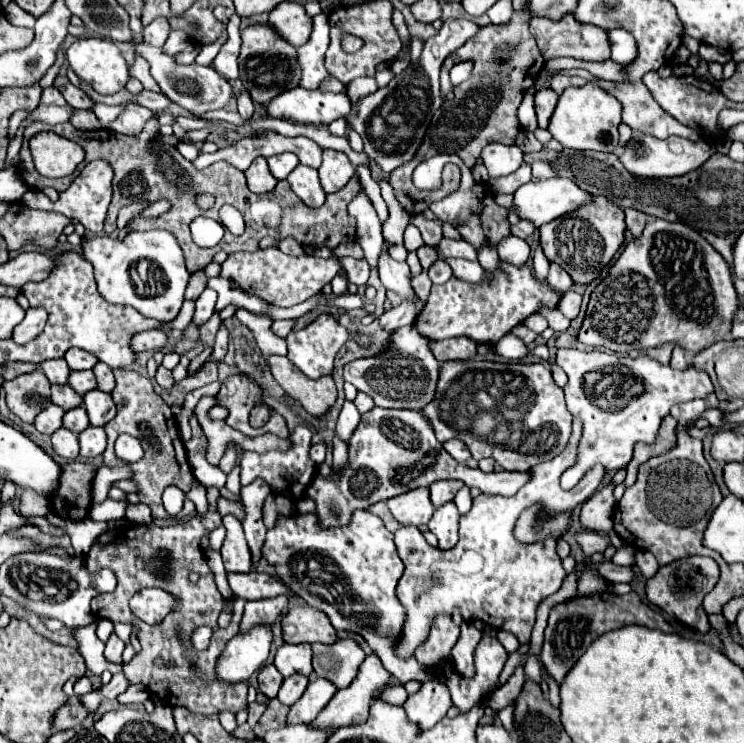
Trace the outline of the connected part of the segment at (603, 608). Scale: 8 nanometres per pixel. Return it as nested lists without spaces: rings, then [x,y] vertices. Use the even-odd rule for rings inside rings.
[[[602,591],[586,597],[574,597],[570,601],[554,605],[548,615],[546,639],[542,647],[542,663],[546,671],[560,683],[564,675],[570,671],[570,667],[574,665],[574,661],[578,661],[578,657],[590,647],[590,643],[596,637],[620,629],[624,625],[644,625],[650,629],[656,627],[666,633],[676,633],[674,627],[660,613],[656,613],[656,621],[654,621],[654,611],[646,603],[642,603],[642,599],[634,591],[628,595],[614,595],[610,591]]]

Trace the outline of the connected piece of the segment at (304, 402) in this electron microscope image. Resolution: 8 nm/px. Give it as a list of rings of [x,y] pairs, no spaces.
[[[270,357],[268,365],[280,387],[310,415],[322,417],[336,403],[338,393],[332,377],[320,377],[318,381],[312,381],[294,363],[290,363],[288,357]]]

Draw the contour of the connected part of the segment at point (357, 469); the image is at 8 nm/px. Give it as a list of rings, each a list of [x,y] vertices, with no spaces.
[[[374,407],[362,415],[350,445],[348,463],[342,473],[334,473],[328,481],[316,477],[308,487],[308,495],[316,501],[318,517],[324,527],[346,525],[354,509],[366,509],[372,503],[402,495],[406,491],[428,487],[434,481],[458,479],[468,487],[478,487],[486,495],[514,495],[528,481],[528,473],[492,471],[484,473],[454,461],[434,435],[434,427],[420,411]]]

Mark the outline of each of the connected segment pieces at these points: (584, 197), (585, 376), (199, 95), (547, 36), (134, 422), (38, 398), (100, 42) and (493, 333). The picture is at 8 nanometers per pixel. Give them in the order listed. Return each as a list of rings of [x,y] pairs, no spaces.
[[[544,179],[538,183],[528,181],[514,193],[518,215],[522,219],[530,219],[536,227],[586,203],[594,203],[594,195],[584,193],[570,179]]]
[[[558,349],[554,365],[562,367],[568,375],[564,387],[566,407],[582,421],[576,463],[562,473],[562,489],[572,489],[594,465],[602,465],[606,471],[626,467],[636,443],[652,443],[658,437],[660,423],[670,413],[672,405],[706,399],[714,393],[714,385],[706,371],[694,369],[694,365],[682,371],[670,369],[646,355],[630,359],[596,349]]]
[[[136,41],[134,45],[136,53],[140,53],[144,59],[148,59],[150,63],[150,73],[156,79],[156,83],[160,85],[160,89],[180,107],[184,107],[186,111],[194,113],[194,115],[202,115],[214,109],[224,109],[230,99],[234,97],[234,87],[222,77],[218,75],[212,67],[202,67],[202,65],[176,65],[172,55],[162,53],[162,49],[158,47],[148,47],[142,41]]]
[[[566,13],[566,17],[562,17],[562,21],[550,21],[548,17],[530,17],[530,33],[534,33],[538,49],[542,51],[542,57],[546,61],[556,59],[556,57],[606,61],[610,57],[606,31],[598,29],[596,25],[582,25],[580,21],[574,21],[574,13]]]
[[[114,369],[114,377],[116,377],[116,387],[112,391],[112,399],[116,403],[118,413],[112,421],[108,421],[104,425],[104,431],[108,435],[108,445],[106,445],[106,451],[102,453],[102,461],[106,467],[122,467],[124,461],[114,455],[116,437],[122,433],[128,433],[128,435],[140,439],[146,457],[142,457],[138,463],[130,463],[132,481],[138,487],[138,499],[140,499],[140,503],[144,503],[152,509],[154,519],[168,519],[168,513],[164,511],[164,505],[162,505],[162,491],[168,485],[178,485],[184,493],[188,493],[192,487],[200,485],[200,481],[194,477],[194,473],[190,469],[188,453],[186,453],[184,441],[180,437],[176,417],[172,417],[170,407],[164,403],[164,399],[160,395],[154,393],[152,383],[144,375],[140,375],[132,369]]]
[[[40,369],[4,381],[2,387],[6,391],[8,409],[26,423],[32,423],[38,411],[50,405],[50,381],[46,381],[46,375]]]
[[[82,37],[68,47],[66,59],[70,69],[102,95],[118,93],[130,79],[122,53],[108,39]]]
[[[502,263],[502,271],[490,273],[490,277],[492,281],[482,285],[472,285],[456,277],[452,277],[446,285],[432,285],[422,317],[416,323],[418,331],[436,341],[464,335],[476,343],[496,343],[512,327],[536,313],[542,303],[554,307],[560,301],[560,293],[554,293],[548,285],[540,283],[528,265],[512,267]]]

